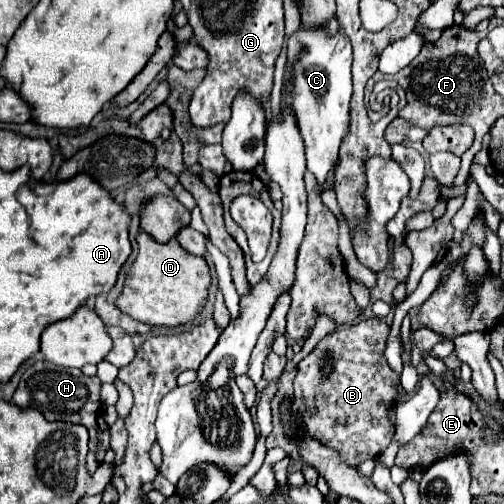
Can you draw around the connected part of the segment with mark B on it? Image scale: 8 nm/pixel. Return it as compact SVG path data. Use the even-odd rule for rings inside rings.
M382 318L362 320L352 328L336 328L298 364L294 406L302 412L310 436L340 456L350 456L350 466L382 454L394 432L388 410L394 406L394 388L400 380L384 358L388 332L390 326ZM328 362L332 372L324 374Z

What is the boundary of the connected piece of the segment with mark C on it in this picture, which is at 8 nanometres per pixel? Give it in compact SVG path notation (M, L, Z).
M300 28L288 40L288 72L294 64L294 96L292 106L296 110L300 134L306 144L308 170L320 184L328 180L328 174L340 162L340 146L350 130L350 98L352 98L352 44L342 32L328 36L324 28L306 30Z

